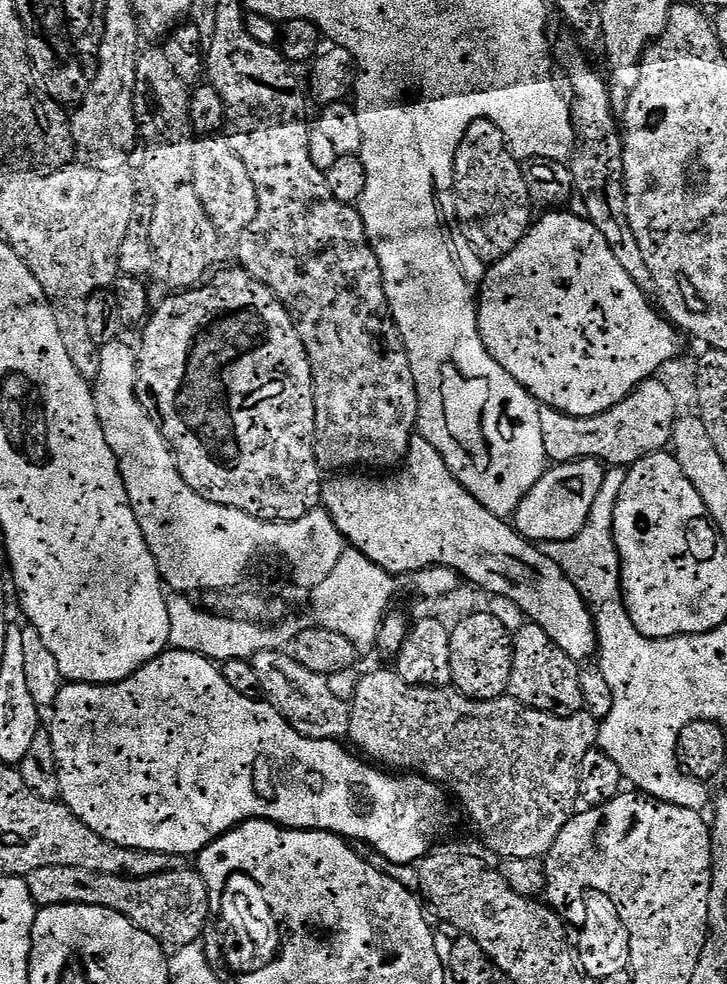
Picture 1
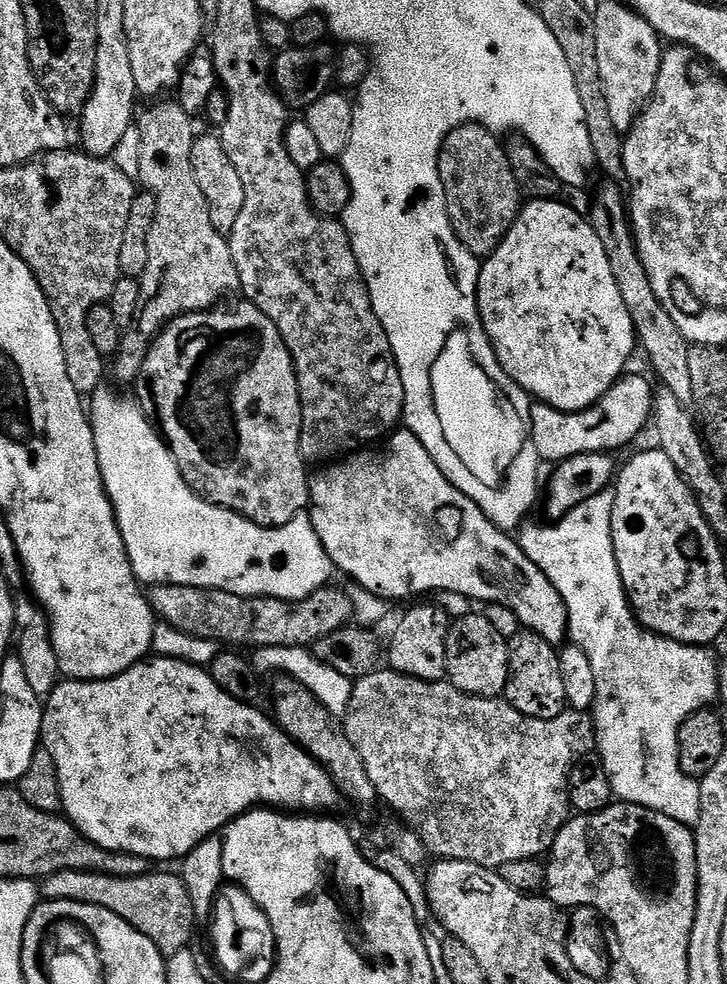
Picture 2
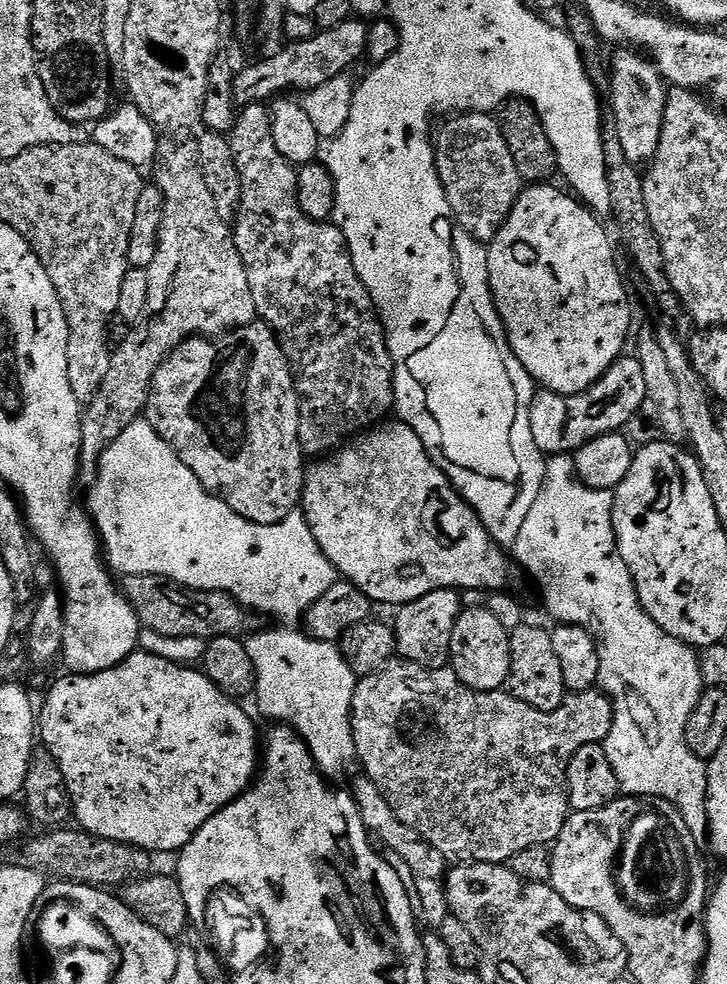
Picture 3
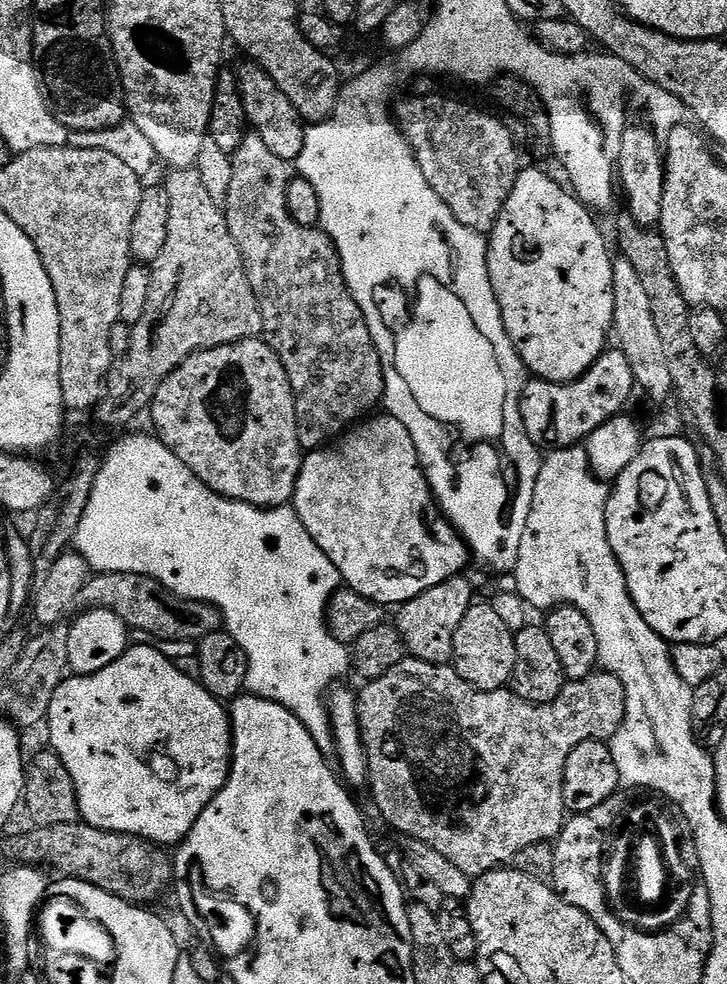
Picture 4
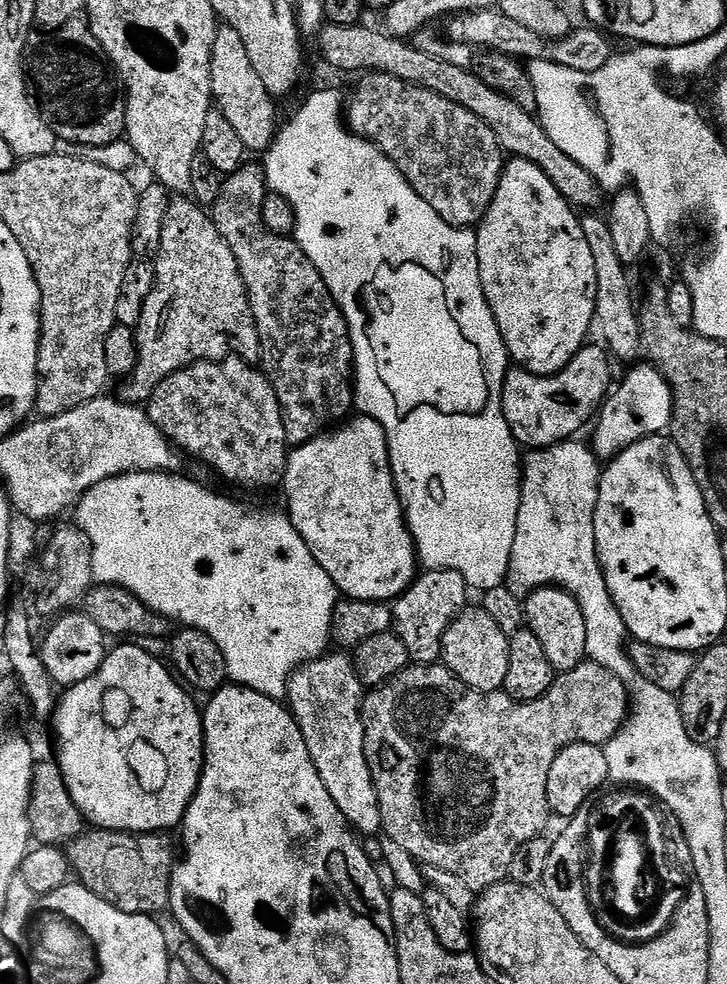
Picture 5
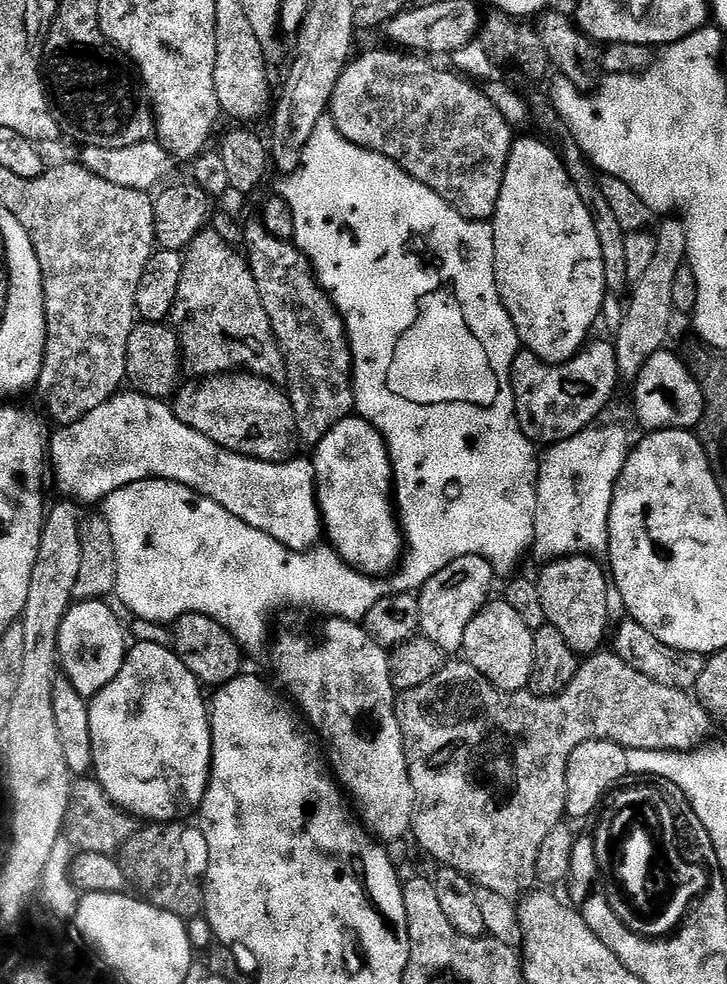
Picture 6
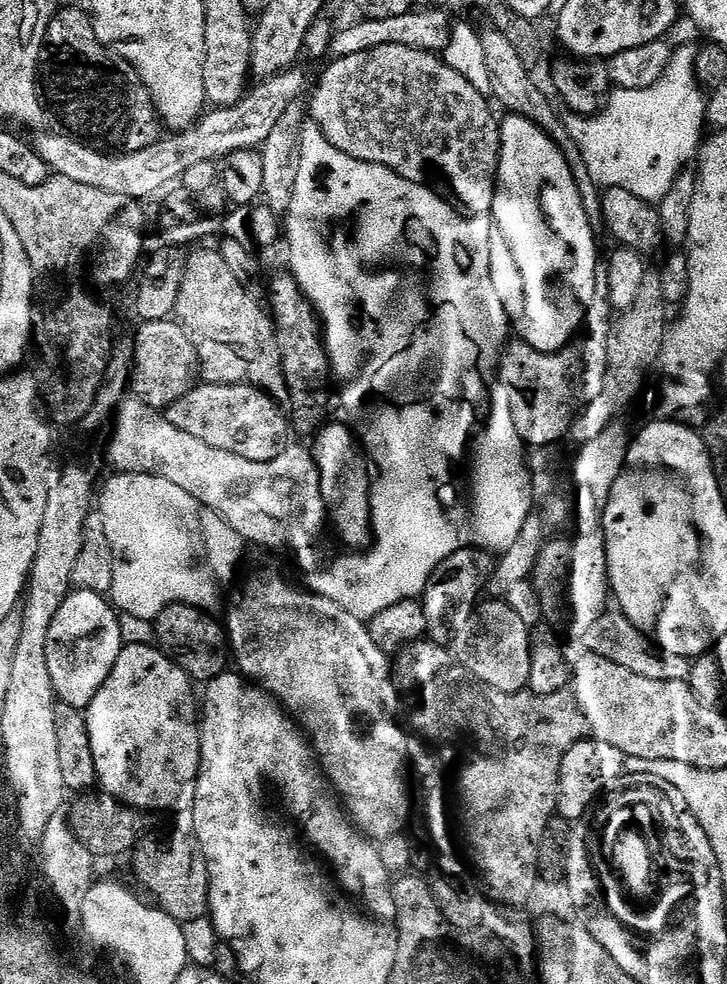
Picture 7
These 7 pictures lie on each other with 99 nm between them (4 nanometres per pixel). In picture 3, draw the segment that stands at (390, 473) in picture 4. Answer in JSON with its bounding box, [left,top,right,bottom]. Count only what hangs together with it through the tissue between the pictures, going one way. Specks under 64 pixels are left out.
[302,422,513,606]

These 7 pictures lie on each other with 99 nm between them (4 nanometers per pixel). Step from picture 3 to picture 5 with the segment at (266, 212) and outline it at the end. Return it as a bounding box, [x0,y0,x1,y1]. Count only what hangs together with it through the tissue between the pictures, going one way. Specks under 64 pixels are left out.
[212,162,376,446]

